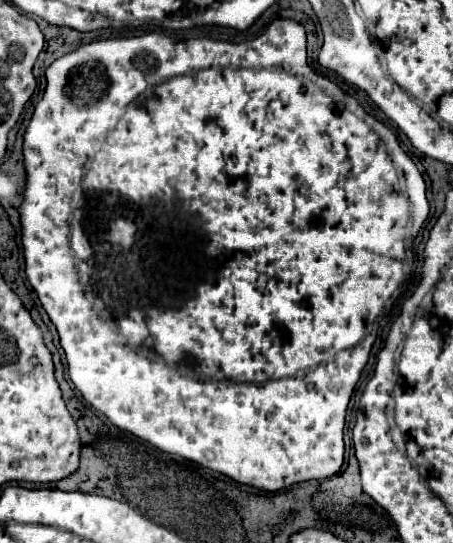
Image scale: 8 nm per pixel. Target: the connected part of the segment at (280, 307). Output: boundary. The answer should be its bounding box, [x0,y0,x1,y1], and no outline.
[19,19,430,491]

